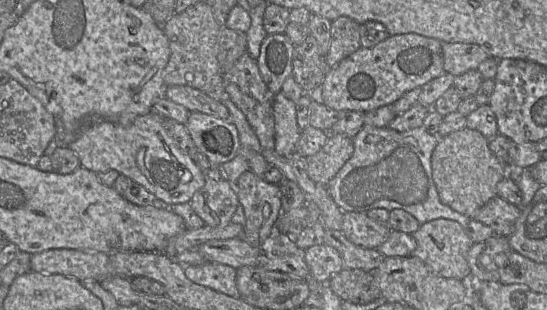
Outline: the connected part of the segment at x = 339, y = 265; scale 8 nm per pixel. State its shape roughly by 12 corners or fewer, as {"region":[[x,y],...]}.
{"region":[[324,243],[306,249],[314,283],[327,283],[345,268],[340,253]]}

